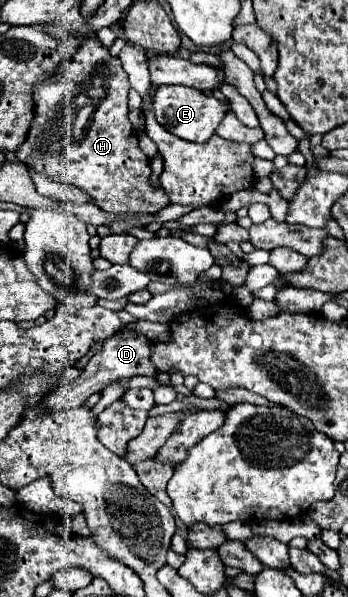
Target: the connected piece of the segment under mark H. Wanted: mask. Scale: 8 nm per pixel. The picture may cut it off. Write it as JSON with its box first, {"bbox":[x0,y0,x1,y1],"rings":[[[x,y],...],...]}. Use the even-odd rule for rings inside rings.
{"bbox":[16,35,168,233],"rings":[[[90,35],[80,41],[80,47],[72,59],[66,61],[64,69],[52,79],[52,83],[54,85],[46,85],[46,81],[42,81],[34,87],[34,121],[30,125],[26,143],[22,143],[16,153],[18,159],[32,165],[40,173],[46,173],[54,181],[84,189],[102,211],[136,215],[134,221],[124,219],[110,223],[114,233],[128,233],[130,227],[146,227],[150,223],[146,215],[166,207],[168,197],[162,189],[152,189],[150,185],[150,159],[138,147],[138,135],[128,119],[130,81],[122,69],[122,61],[118,61],[118,57],[114,57],[96,35]]]}

